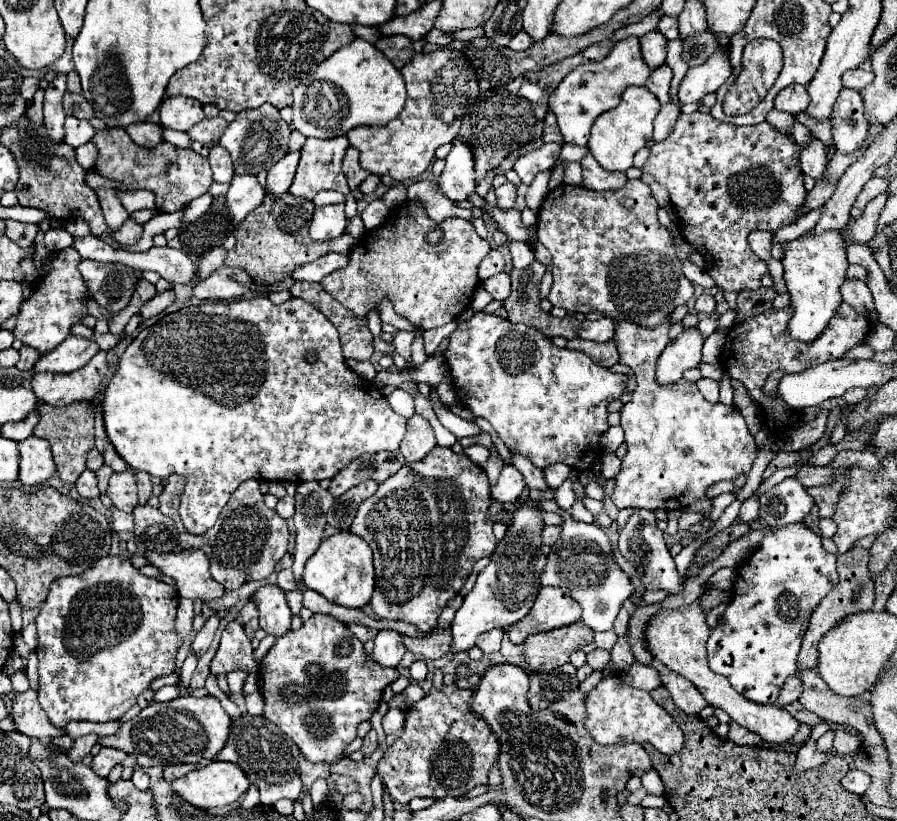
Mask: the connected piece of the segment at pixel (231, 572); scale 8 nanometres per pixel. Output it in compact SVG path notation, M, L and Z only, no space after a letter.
M172 474L166 478L164 492L160 494L160 512L170 516L176 522L176 528L180 532L180 548L184 550L202 550L210 560L210 572L216 582L220 582L226 590L240 588L244 582L250 580L264 580L274 572L276 562L288 552L288 540L290 532L286 522L274 512L264 506L264 494L260 492L260 482L246 480L242 482L226 506L222 508L216 524L204 532L204 534L190 534L178 514L180 506L180 494L186 486L186 478Z

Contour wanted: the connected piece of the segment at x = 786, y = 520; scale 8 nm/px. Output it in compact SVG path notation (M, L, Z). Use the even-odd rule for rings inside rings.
M786 478L760 498L760 520L768 526L788 526L802 522L814 500L796 478Z

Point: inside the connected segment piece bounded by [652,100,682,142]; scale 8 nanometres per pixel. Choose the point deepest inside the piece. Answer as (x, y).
(669, 113)

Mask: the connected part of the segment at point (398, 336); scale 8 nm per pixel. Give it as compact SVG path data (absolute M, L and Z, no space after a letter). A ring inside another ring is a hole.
M398 330L398 332L394 334L394 340L392 340L396 352L408 360L408 366L406 366L406 368L410 368L410 344L412 344L414 338L416 338L416 332Z

